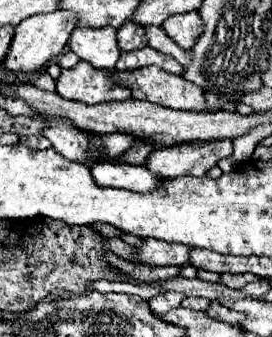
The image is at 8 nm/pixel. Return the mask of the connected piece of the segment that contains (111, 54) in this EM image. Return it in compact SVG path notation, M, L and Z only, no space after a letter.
M75 28L69 48L81 60L107 70L113 70L121 56L115 28Z

